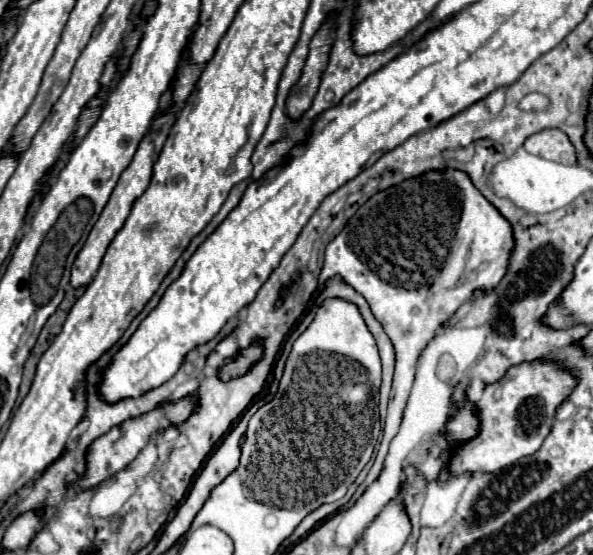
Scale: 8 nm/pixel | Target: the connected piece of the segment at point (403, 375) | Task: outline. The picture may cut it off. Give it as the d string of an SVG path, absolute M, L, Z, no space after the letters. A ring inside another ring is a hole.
M454 168L432 170L374 194L326 246L320 280L338 274L360 292L396 350L396 372L384 438L374 466L346 508L366 492L384 468L388 444L400 430L422 350L434 340L436 330L450 324L450 318L462 304L474 300L476 292L490 294L502 282L510 266L512 250L512 224L482 196L466 172ZM446 228L450 228L452 234L446 234L444 238L442 232Z

